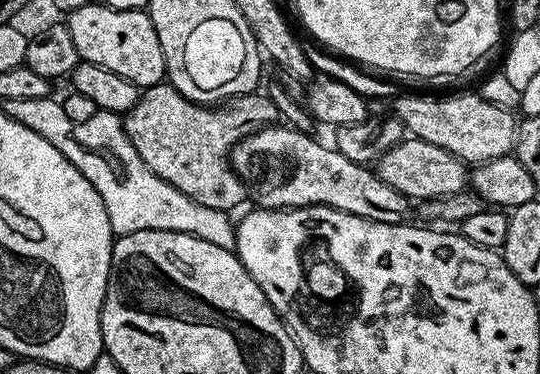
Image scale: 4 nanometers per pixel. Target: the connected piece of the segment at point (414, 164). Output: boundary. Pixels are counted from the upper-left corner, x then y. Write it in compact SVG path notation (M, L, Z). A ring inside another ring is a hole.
M412 135L381 154L375 172L380 181L387 183L387 187L395 187L395 191L417 203L451 196L467 185L466 162L451 155L451 151L443 151L443 147L435 147L435 143L427 143Z

